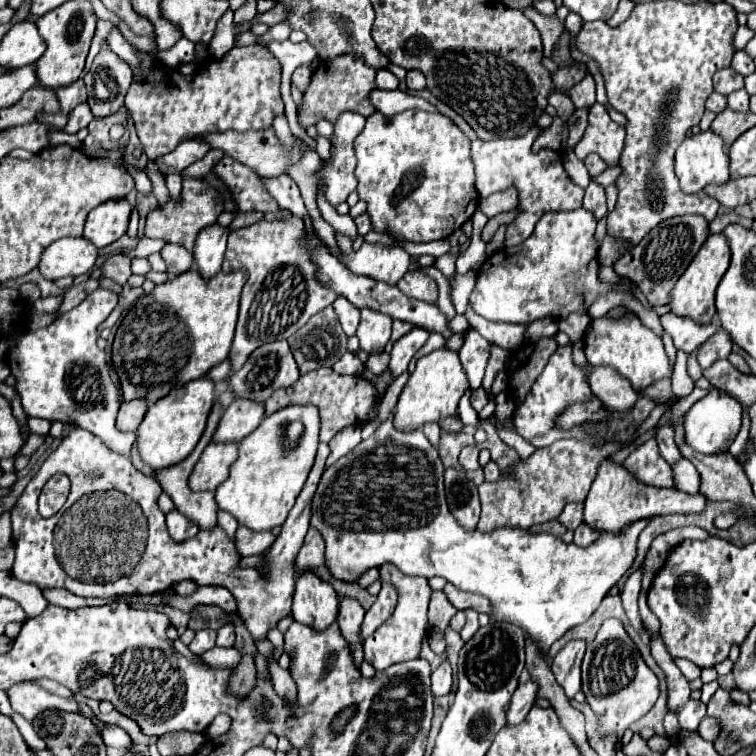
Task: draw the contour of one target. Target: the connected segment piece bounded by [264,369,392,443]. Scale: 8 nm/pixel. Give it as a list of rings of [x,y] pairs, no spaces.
[[[318,369],[318,371],[310,371],[310,373],[302,375],[298,379],[298,383],[294,383],[294,387],[288,387],[286,391],[276,391],[274,395],[270,395],[264,409],[266,409],[266,415],[270,415],[288,405],[314,405],[320,413],[320,423],[322,423],[320,425],[320,441],[328,443],[344,427],[360,425],[360,423],[368,421],[368,415],[382,401],[384,393],[390,385],[390,379],[392,379],[390,369],[386,369],[384,373],[380,373],[376,377],[376,385],[372,385],[362,375],[338,375],[334,369]]]

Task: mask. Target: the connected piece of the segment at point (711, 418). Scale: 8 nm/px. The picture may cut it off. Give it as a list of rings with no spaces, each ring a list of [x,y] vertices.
[[[712,389],[706,397],[696,401],[682,417],[682,429],[684,429],[684,441],[688,447],[692,447],[696,453],[722,453],[728,451],[734,437],[738,435],[742,423],[742,405],[732,399],[732,395]]]

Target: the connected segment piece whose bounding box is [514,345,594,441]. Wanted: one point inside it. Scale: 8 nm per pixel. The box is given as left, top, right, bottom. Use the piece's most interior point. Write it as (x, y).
(562, 382)

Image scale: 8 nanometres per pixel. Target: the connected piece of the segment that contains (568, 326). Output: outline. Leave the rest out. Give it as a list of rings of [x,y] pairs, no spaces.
[[[578,313],[568,315],[566,319],[560,319],[560,331],[566,333],[572,343],[576,343],[582,339],[582,331],[588,321],[590,321],[590,315],[578,315]]]

